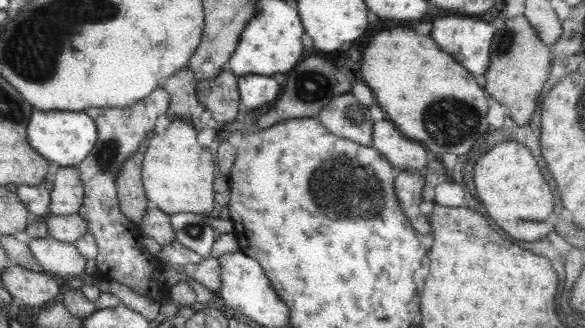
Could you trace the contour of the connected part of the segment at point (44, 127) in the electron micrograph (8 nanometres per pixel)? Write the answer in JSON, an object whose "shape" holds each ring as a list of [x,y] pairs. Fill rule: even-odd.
{"shape":[[[35,108],[28,128],[31,146],[47,157],[47,160],[56,162],[60,167],[77,167],[94,148],[98,138],[97,125],[92,117],[84,111],[47,111]]]}

